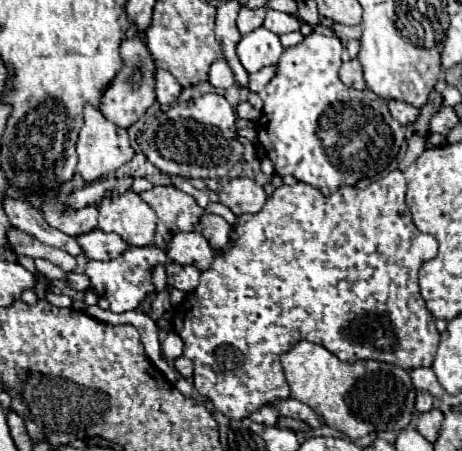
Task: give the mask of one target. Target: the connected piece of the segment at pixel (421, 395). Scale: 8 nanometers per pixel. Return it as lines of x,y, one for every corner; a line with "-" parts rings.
418,390
416,392
416,408
418,412
428,412
432,408
432,394
430,392
424,392
424,390

